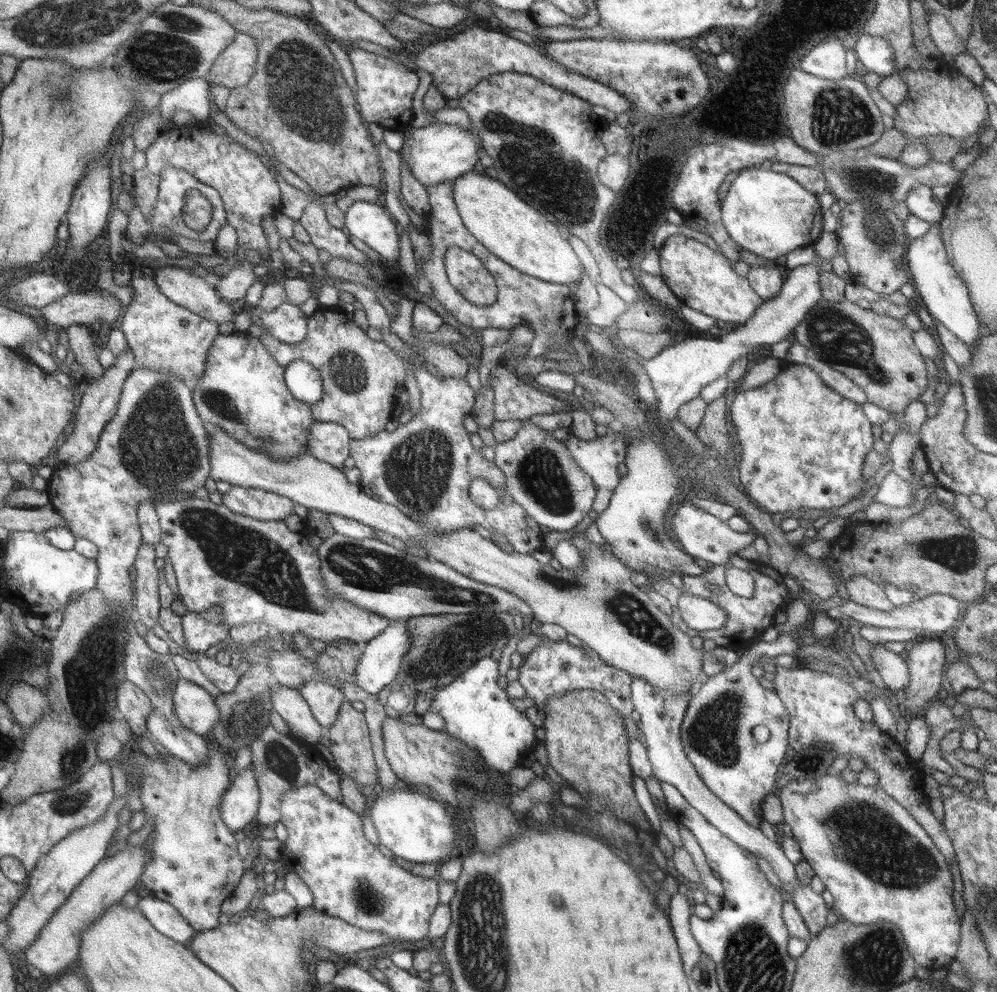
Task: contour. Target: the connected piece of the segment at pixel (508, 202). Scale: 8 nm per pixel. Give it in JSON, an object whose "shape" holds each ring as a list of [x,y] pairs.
{"shape":[[[479,167],[470,172],[453,179],[455,203],[458,205],[458,217],[464,220],[468,230],[472,232],[483,245],[503,261],[507,261],[512,268],[520,272],[528,273],[530,276],[538,277],[554,284],[574,284],[582,278],[582,264],[572,250],[572,246],[562,238],[558,232],[556,223],[548,220],[533,205],[528,204],[515,190],[508,188],[502,181],[489,177]]]}

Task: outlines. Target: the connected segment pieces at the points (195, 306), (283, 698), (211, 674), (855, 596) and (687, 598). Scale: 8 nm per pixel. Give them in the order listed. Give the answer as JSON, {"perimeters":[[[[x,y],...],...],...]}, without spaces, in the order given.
{"perimeters":[[[[169,265],[153,269],[153,276],[155,283],[159,285],[160,290],[164,292],[164,296],[168,297],[168,300],[174,301],[175,304],[182,306],[182,308],[190,309],[191,312],[206,318],[206,320],[212,320],[216,324],[234,322],[240,310],[238,304],[226,303],[224,299],[220,299],[220,294],[216,292],[213,283],[194,272],[186,272],[181,267]]],[[[276,684],[271,688],[271,699],[273,710],[285,720],[294,735],[303,742],[320,743],[326,728],[319,723],[299,690]]],[[[192,652],[193,662],[196,662],[201,671],[223,692],[229,693],[235,690],[242,677],[239,669],[231,668],[230,665],[220,664],[204,653]]],[[[867,576],[852,577],[850,582],[846,582],[846,590],[850,601],[868,608],[884,612],[894,612],[896,608],[886,597],[884,586],[876,584],[876,581],[870,580]]],[[[688,594],[679,596],[677,610],[677,616],[682,618],[682,622],[697,631],[720,628],[727,619],[722,607],[705,598]]]]}

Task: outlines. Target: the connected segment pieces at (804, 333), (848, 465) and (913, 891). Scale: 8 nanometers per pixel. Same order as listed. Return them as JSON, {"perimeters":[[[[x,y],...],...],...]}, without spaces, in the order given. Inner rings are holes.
{"perimeters":[[[[846,299],[840,302],[820,300],[794,328],[798,343],[813,350],[820,360],[858,385],[866,393],[868,402],[892,414],[904,412],[928,386],[924,358],[920,356],[913,336],[914,331],[902,320],[862,310]]],[[[802,364],[782,370],[774,380],[752,390],[734,390],[731,417],[738,443],[742,447],[740,465],[733,472],[739,487],[764,511],[782,516],[794,510],[830,510],[859,498],[866,480],[862,465],[874,448],[872,423],[861,404],[856,404],[822,381]]],[[[826,774],[822,778],[794,780],[790,784],[782,785],[776,795],[780,799],[782,806],[783,823],[790,826],[792,836],[797,840],[805,862],[814,869],[815,876],[821,878],[825,887],[831,892],[834,900],[833,910],[839,919],[848,920],[852,924],[876,924],[880,921],[894,924],[903,934],[907,947],[918,966],[924,966],[929,970],[948,967],[956,960],[961,937],[961,920],[956,914],[954,898],[952,897],[952,894],[954,894],[954,880],[952,879],[952,873],[950,873],[950,864],[944,858],[940,849],[936,848],[932,836],[907,812],[906,808],[903,808],[884,791],[870,786],[862,786],[858,782],[847,784],[840,775],[829,776]]]]}

